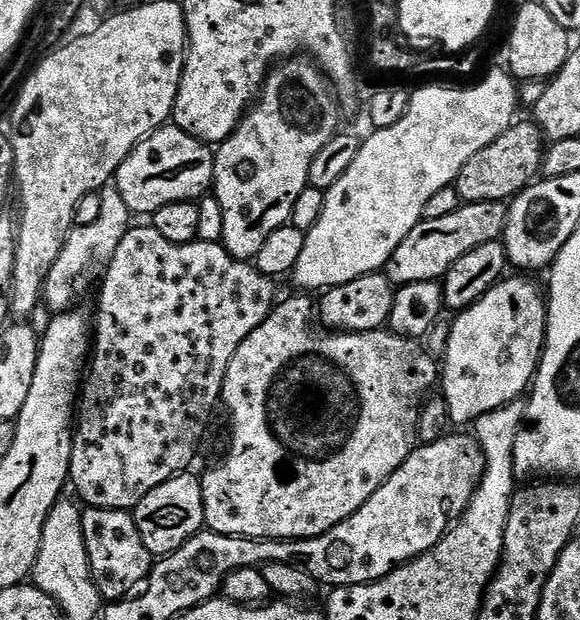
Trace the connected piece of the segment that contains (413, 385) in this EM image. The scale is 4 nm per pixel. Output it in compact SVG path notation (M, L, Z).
M311 297L288 298L279 303L273 309L270 317L242 344L238 344L238 352L234 352L234 360L226 368L226 380L224 381L223 405L228 405L232 413L232 447L228 455L217 464L213 470L202 474L200 487L202 488L202 500L204 501L204 524L207 529L215 534L226 536L238 536L239 538L313 538L346 520L378 488L388 479L399 466L410 456L410 452L418 445L418 431L420 428L420 412L422 403L429 397L432 385L438 382L438 362L428 353L427 349L417 339L407 338L401 334L395 334L393 330L381 328L353 334L351 332L320 332L312 331L314 326L314 302Z

